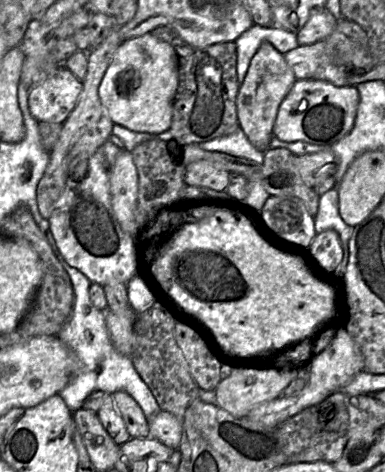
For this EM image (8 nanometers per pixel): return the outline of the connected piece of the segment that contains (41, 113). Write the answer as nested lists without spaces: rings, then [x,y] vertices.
[[[64,65],[29,91],[29,110],[38,122],[61,123],[74,109],[81,91],[82,80]]]

